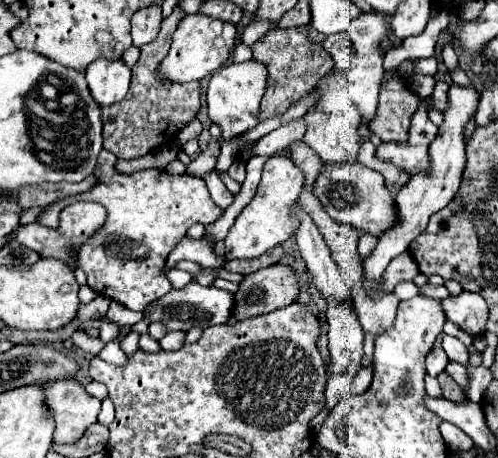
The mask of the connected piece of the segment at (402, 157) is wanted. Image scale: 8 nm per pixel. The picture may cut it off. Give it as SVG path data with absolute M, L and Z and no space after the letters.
M431 97L421 99L417 113L411 119L409 139L401 143L379 143L375 151L377 159L393 163L395 167L409 175L429 171L429 145L437 135L437 127L429 121L427 110L429 103Z

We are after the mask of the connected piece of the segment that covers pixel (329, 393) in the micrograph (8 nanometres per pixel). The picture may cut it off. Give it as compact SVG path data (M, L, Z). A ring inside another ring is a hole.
M341 375L331 377L329 383L327 383L327 389L325 389L325 397L327 397L325 409L327 409L327 411L333 411L333 407L335 407L343 397L349 395L349 391L351 391L351 377L345 377L345 375L343 375L343 377L341 377Z

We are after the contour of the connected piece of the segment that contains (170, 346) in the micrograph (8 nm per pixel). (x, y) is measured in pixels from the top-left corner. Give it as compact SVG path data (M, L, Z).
M167 331L167 335L159 341L159 345L165 349L165 351L177 351L183 347L185 343L185 331Z

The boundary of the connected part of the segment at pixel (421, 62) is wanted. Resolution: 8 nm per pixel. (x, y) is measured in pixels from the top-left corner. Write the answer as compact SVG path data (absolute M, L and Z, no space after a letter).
M435 57L416 59L414 61L414 73L434 76L437 72L438 61Z

